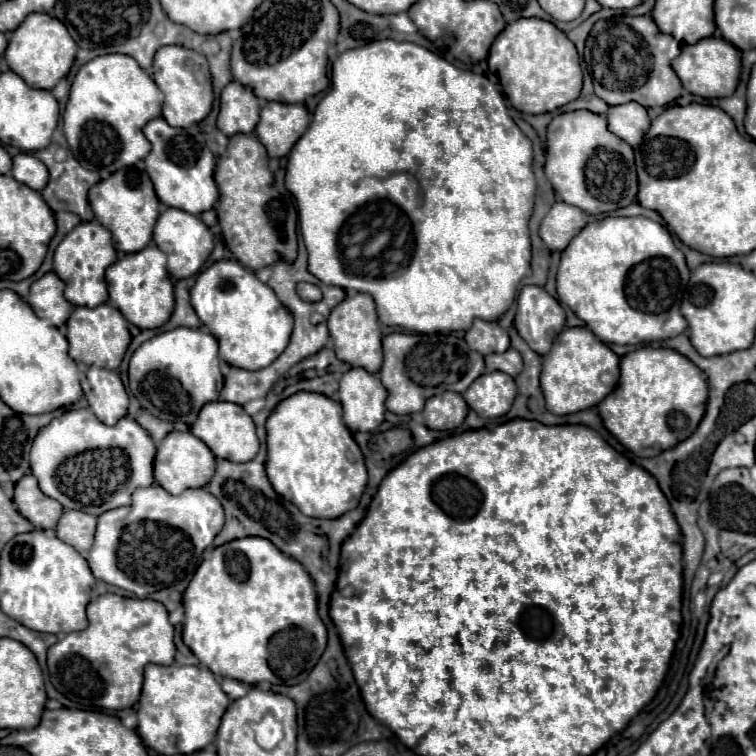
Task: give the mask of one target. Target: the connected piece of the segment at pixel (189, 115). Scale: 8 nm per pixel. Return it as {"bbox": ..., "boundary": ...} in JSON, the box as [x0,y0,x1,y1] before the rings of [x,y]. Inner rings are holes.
{"bbox":[154,46,214,128],"boundary":[[[162,46],[154,56],[154,82],[164,92],[162,116],[168,124],[178,128],[188,128],[202,122],[214,104],[212,76],[208,72],[208,62],[202,54],[184,46]]]}

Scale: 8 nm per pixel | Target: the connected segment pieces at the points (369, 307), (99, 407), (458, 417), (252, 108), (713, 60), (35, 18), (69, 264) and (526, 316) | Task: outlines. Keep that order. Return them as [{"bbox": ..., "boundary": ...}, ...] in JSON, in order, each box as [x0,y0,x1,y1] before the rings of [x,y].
[{"bbox":[328,294,382,374],"boundary":[[[350,294],[346,296],[330,314],[328,330],[334,340],[334,352],[342,362],[350,366],[366,368],[368,372],[376,374],[382,366],[382,332],[378,326],[378,316],[374,308],[374,300],[368,294]]]},{"bbox":[86,366,128,426],"boundary":[[[90,366],[86,372],[86,400],[98,420],[108,426],[124,418],[128,410],[128,394],[120,376],[98,366]]]},{"bbox":[422,392,468,430],"boundary":[[[442,392],[438,396],[432,396],[426,400],[426,406],[422,410],[422,418],[428,428],[432,430],[454,430],[458,428],[468,414],[468,404],[464,402],[462,394],[456,392]]]},{"bbox":[218,80,260,136],"boundary":[[[234,80],[220,94],[218,130],[226,136],[234,136],[238,132],[252,134],[258,124],[258,112],[260,104],[252,88],[246,88]]]},{"bbox":[672,36,740,98],"boundary":[[[711,36],[696,44],[684,44],[680,56],[672,62],[674,72],[682,80],[684,88],[702,98],[732,96],[740,78],[740,50],[728,40]]]},{"bbox":[4,12,78,90],"boundary":[[[34,12],[26,16],[26,20],[12,32],[4,58],[10,70],[16,72],[22,80],[26,80],[26,84],[30,84],[32,88],[52,90],[58,80],[70,72],[76,50],[78,46],[74,44],[74,38],[68,34],[66,26],[56,16]]]},{"bbox":[54,220,116,308],"boundary":[[[96,220],[80,222],[72,232],[66,234],[66,238],[58,244],[54,254],[54,272],[64,282],[64,296],[74,306],[88,306],[96,308],[98,304],[104,304],[108,300],[106,290],[106,268],[116,260],[116,248],[112,244],[112,236],[102,224]]]},{"bbox":[514,286,564,354],"boundary":[[[524,286],[520,290],[514,326],[534,352],[546,354],[552,346],[552,340],[564,328],[564,322],[564,308],[544,288]]]}]

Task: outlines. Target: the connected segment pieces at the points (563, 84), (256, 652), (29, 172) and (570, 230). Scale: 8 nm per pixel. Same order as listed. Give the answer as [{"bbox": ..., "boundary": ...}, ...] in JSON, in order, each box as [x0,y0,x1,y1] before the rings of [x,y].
[{"bbox":[490,18,582,114],"boundary":[[[530,18],[508,24],[490,48],[490,64],[496,64],[494,70],[506,98],[524,114],[552,112],[576,100],[582,90],[582,68],[576,46],[548,20]]]},{"bbox":[182,536,326,684],"boundary":[[[248,536],[248,538],[232,540],[228,544],[222,544],[222,546],[214,548],[210,552],[210,556],[198,566],[194,578],[190,580],[190,584],[188,584],[186,592],[184,592],[186,620],[184,620],[182,638],[184,638],[184,644],[196,654],[200,664],[210,668],[216,676],[234,678],[234,680],[240,680],[240,682],[246,682],[246,684],[256,684],[256,682],[262,682],[262,680],[266,680],[270,684],[300,684],[310,674],[310,670],[316,666],[316,662],[320,660],[320,656],[322,656],[322,652],[326,648],[326,626],[324,626],[324,622],[318,616],[318,602],[316,600],[318,598],[316,598],[314,582],[308,576],[308,572],[302,568],[302,564],[292,560],[292,558],[288,558],[286,554],[282,554],[270,540],[258,538],[258,536],[256,538]]]},{"bbox":[12,152,48,192],"boundary":[[[20,152],[14,158],[14,168],[12,168],[12,176],[20,182],[26,184],[28,188],[40,192],[44,190],[44,186],[48,184],[48,168],[32,154]]]},{"bbox":[540,202,588,250],"boundary":[[[556,202],[540,224],[540,238],[550,250],[564,250],[570,240],[588,224],[588,214],[578,206]]]}]

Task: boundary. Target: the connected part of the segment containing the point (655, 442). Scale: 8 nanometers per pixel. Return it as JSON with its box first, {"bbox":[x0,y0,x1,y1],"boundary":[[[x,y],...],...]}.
{"bbox":[602,346,708,456],"boundary":[[[644,346],[634,352],[628,352],[620,360],[620,382],[618,386],[602,400],[602,420],[604,426],[624,444],[630,452],[636,456],[658,456],[662,450],[672,448],[674,444],[686,440],[696,426],[700,424],[708,400],[708,388],[706,378],[702,370],[686,360],[680,352],[674,352],[672,348],[652,348]]]}

